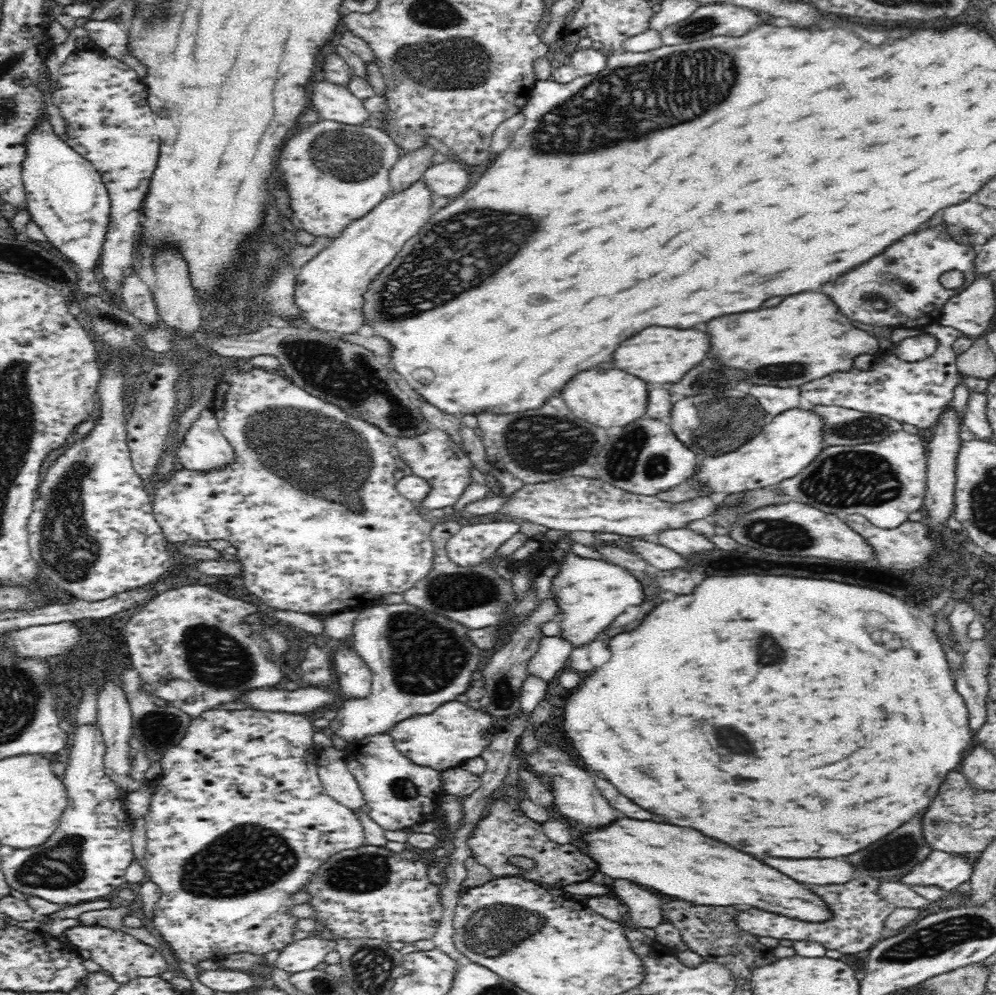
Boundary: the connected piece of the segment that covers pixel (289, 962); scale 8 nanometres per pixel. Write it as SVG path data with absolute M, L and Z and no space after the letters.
M306 937L286 946L275 960L274 965L289 974L312 970L320 966L330 951L336 951L334 940Z

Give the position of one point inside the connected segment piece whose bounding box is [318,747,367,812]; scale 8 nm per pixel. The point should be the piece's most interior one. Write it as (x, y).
(339, 782)

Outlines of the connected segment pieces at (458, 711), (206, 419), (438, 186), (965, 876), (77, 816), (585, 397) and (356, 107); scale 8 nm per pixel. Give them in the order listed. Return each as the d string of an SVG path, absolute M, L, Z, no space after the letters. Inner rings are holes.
M460 701L447 702L440 706L438 710L431 714L416 714L410 716L402 722L391 726L387 732L393 738L393 742L397 750L405 755L412 762L430 766L434 770L448 770L450 768L461 767L468 760L481 758L482 752L490 746L492 738L494 738L494 718L481 709L472 709Z
M211 408L202 410L192 422L175 454L183 468L199 474L224 470L236 462L236 449L222 434Z
M456 160L432 165L423 174L422 179L428 183L432 194L442 197L461 195L470 184L468 166Z
M934 850L902 876L900 883L908 886L938 886L949 893L971 879L973 868L974 864L969 864L961 856Z
M97 723L78 726L70 749L61 777L69 803L56 832L42 846L1 856L1 869L12 890L63 906L104 899L118 890L127 882L125 870L134 860L130 828L135 820L124 812L124 796L105 773L106 744Z
M590 370L578 376L578 382L562 394L572 414L598 428L614 429L632 424L642 418L648 404L648 386L644 380L626 374L624 370Z
M323 80L316 82L313 88L311 101L323 120L348 126L362 126L370 120L371 113L366 110L364 102L348 87Z

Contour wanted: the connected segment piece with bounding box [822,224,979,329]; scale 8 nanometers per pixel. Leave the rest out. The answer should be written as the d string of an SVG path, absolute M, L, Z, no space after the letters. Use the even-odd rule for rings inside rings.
M938 224L902 236L882 254L852 268L836 282L824 284L822 292L830 294L840 310L856 322L874 327L924 329L929 325L939 324L946 302L958 296L979 276L975 264L977 251L976 246L955 240L947 224ZM951 270L963 273L965 282L961 287L945 289L938 280Z

